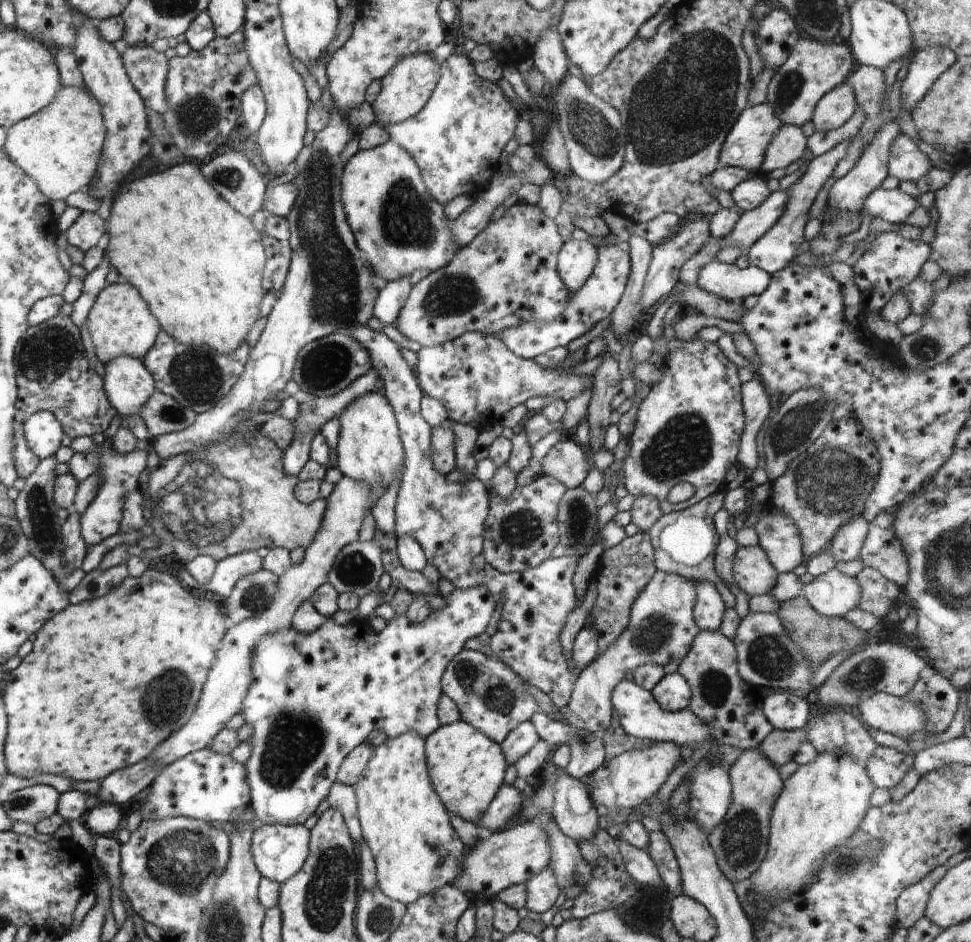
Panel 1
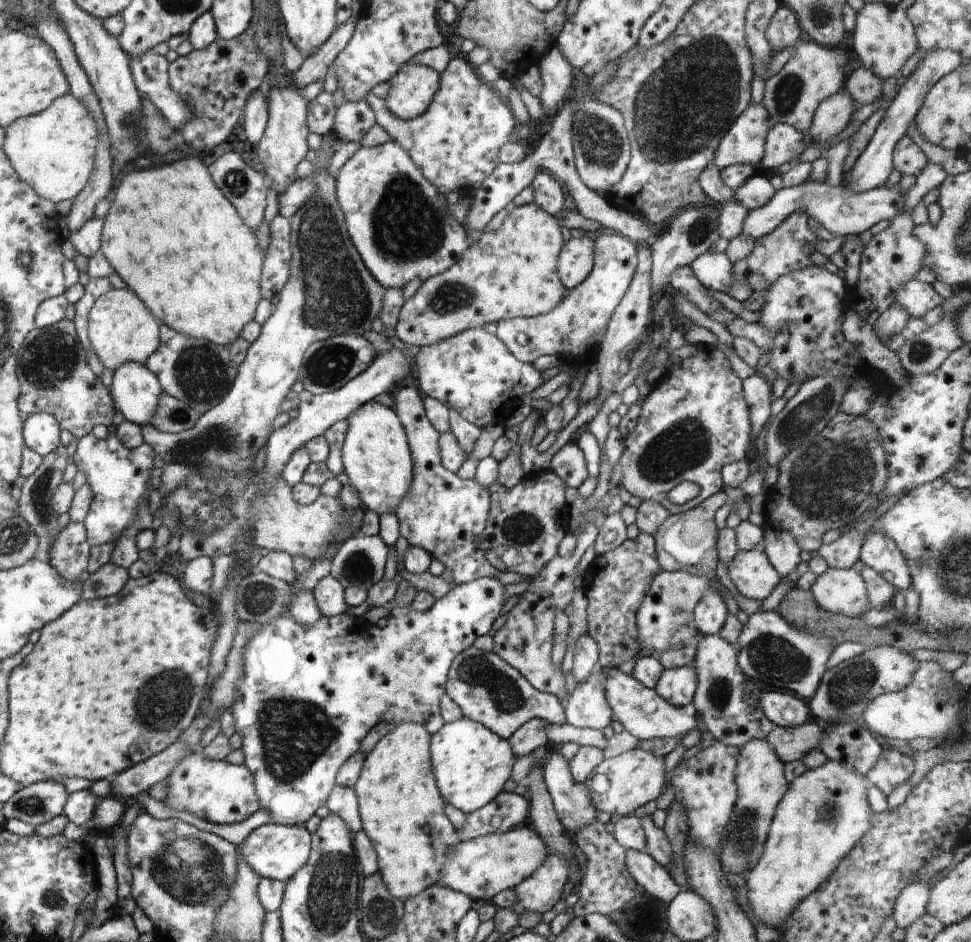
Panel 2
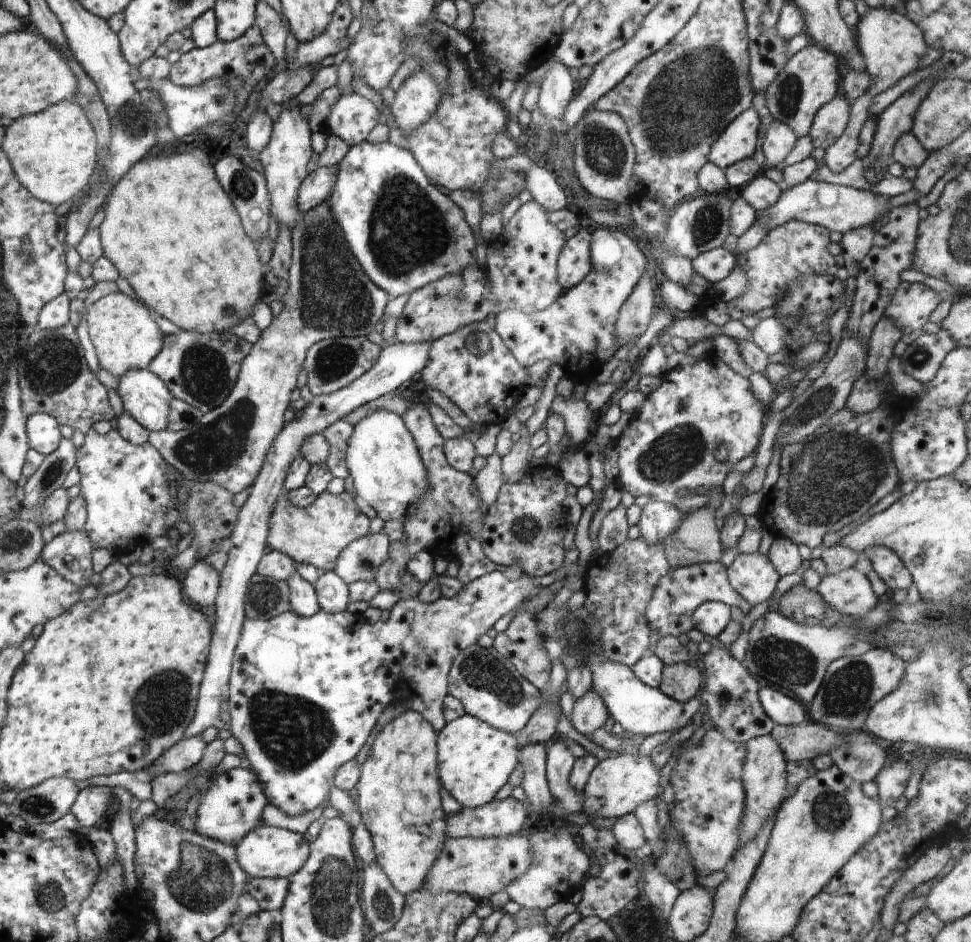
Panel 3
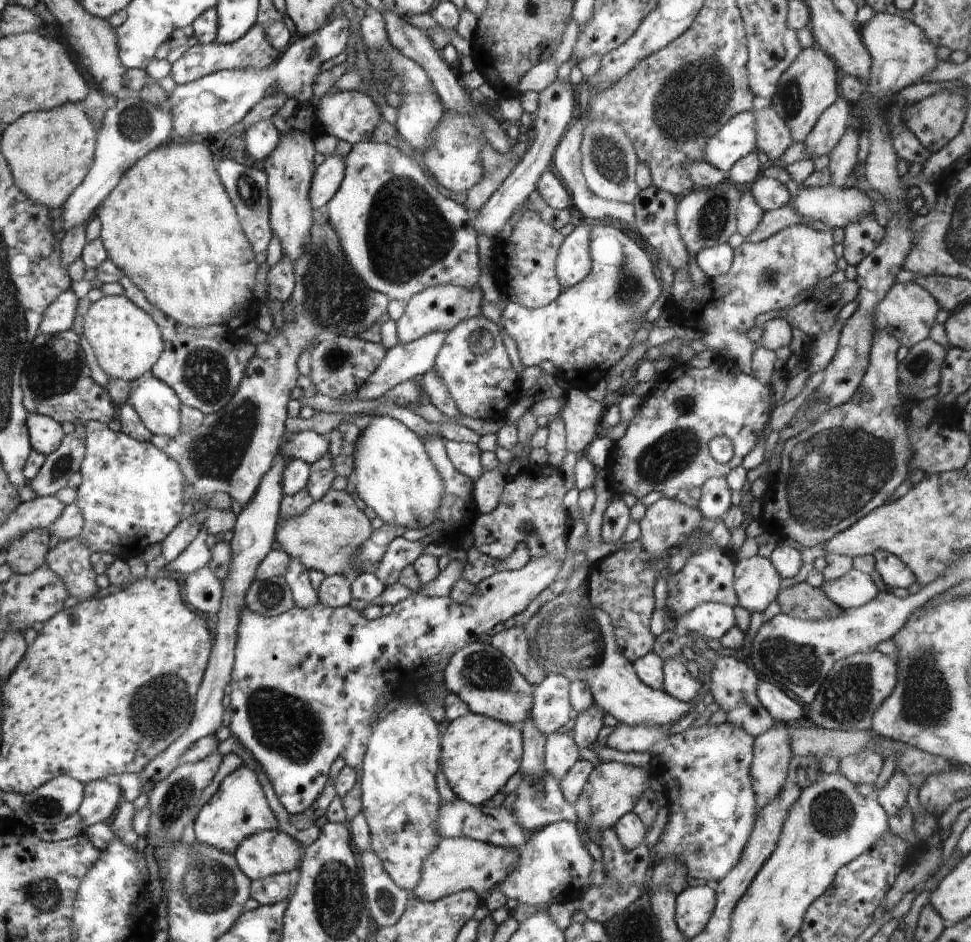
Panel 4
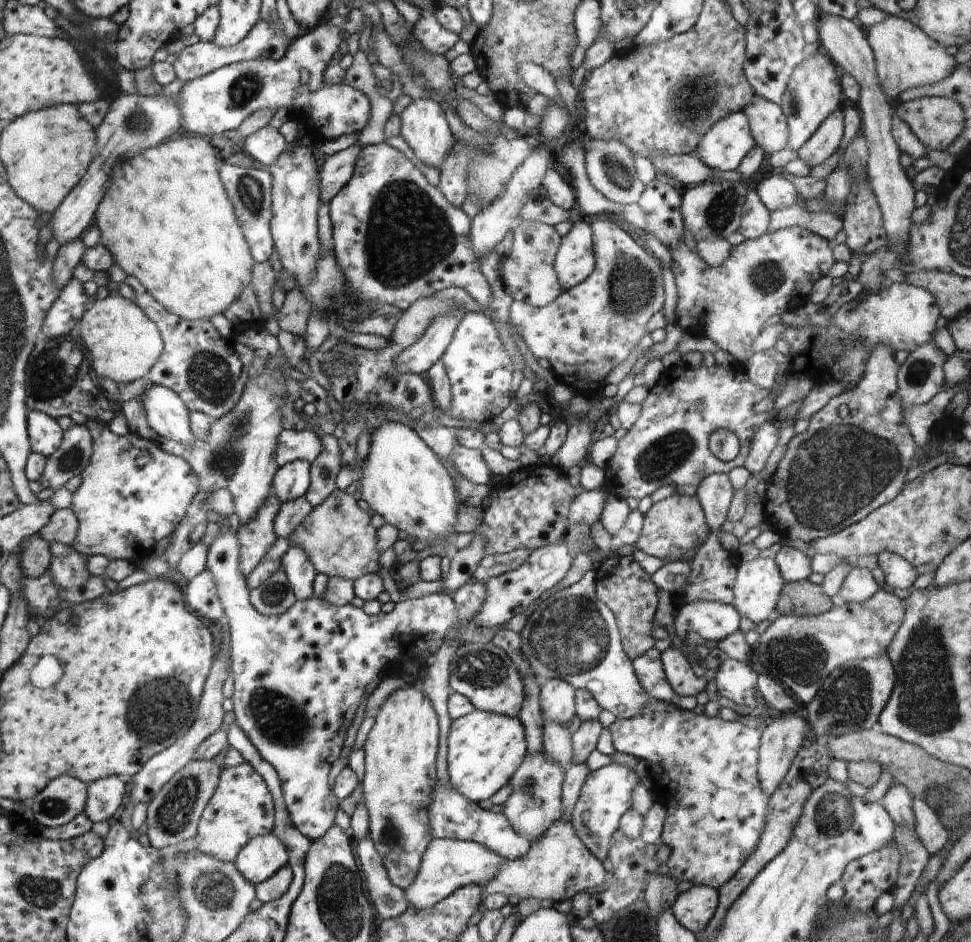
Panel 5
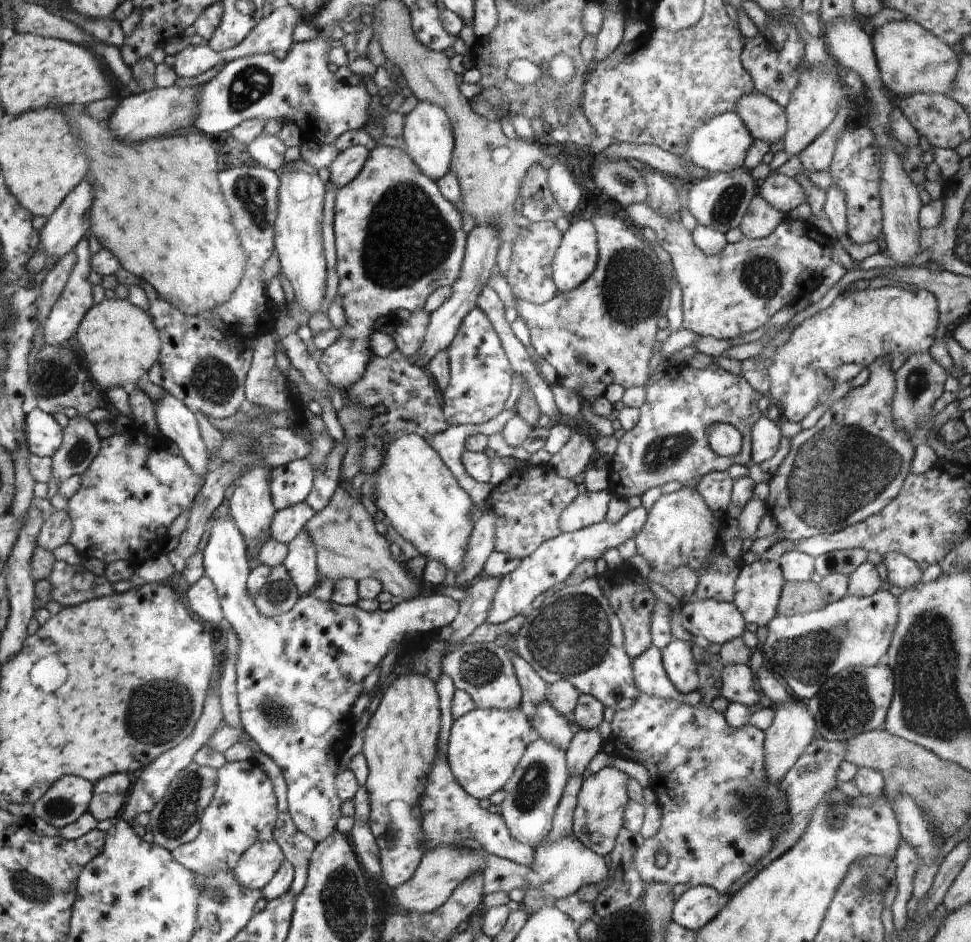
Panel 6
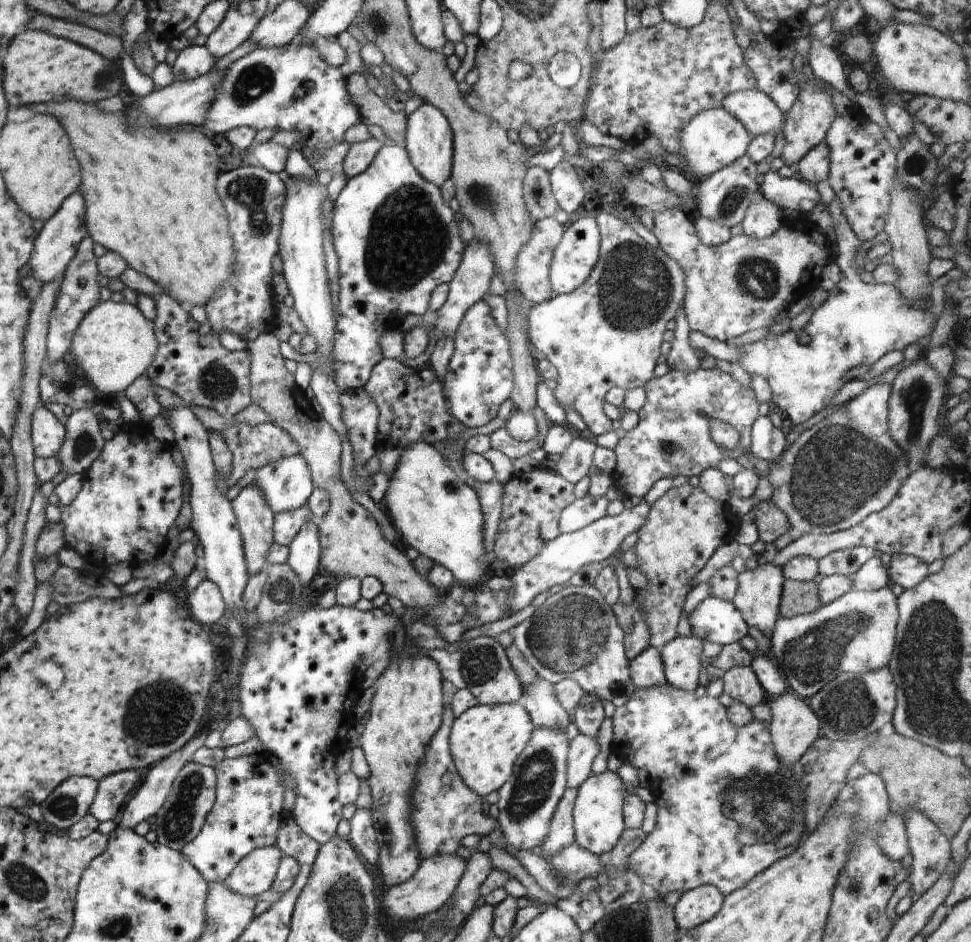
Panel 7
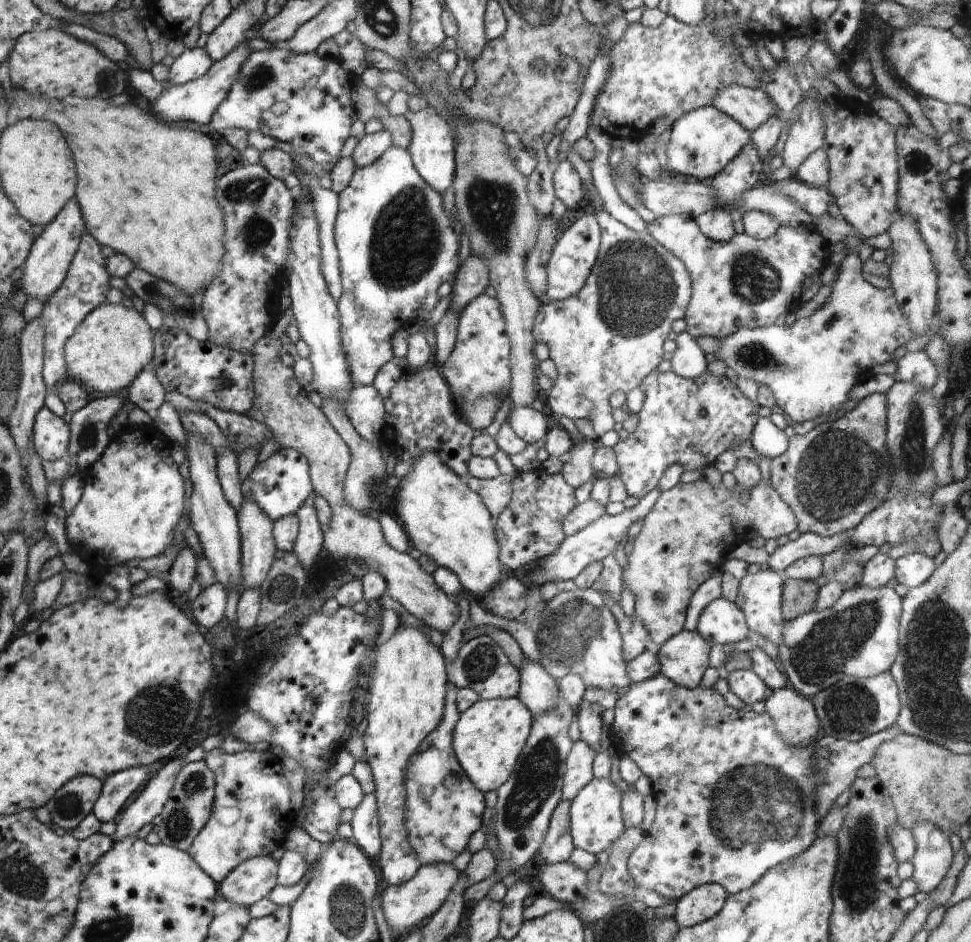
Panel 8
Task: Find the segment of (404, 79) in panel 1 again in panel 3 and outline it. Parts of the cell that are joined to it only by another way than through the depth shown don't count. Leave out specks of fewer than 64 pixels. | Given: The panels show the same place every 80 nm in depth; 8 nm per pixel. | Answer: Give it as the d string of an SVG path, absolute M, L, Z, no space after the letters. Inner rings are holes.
M420 69L420 72L404 80L388 108L392 111L395 125L405 137L426 124L434 112L438 112L440 100L441 92L436 80Z

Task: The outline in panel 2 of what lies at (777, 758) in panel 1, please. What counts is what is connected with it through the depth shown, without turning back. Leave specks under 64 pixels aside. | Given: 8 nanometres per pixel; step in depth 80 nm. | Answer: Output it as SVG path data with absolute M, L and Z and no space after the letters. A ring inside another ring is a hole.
M811 719L801 726L775 726L765 740L770 742L776 756L782 763L802 760L810 750L818 749L820 738L824 734L822 723Z

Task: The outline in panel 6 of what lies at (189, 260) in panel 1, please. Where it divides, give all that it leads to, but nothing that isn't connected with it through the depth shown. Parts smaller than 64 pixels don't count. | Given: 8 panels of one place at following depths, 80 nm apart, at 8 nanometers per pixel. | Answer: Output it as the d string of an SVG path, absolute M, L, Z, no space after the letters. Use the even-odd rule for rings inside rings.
M80 106L63 108L62 111L69 116L73 135L78 135L81 138L83 146L84 140L86 140L86 152L90 152L90 156L94 156L94 172L90 172L90 174L94 180L94 188L98 188L98 204L94 204L91 208L92 228L90 228L89 235L96 237L105 249L119 258L120 267L151 284L152 288L155 288L166 302L174 305L182 314L198 316L204 312L211 312L213 308L224 304L233 295L236 287L241 284L241 278L244 276L247 265L247 254L242 248L237 228L233 225L230 209L224 202L224 196L222 196L218 180L216 180L216 176L218 176L218 160L216 158L218 156L216 156L216 150L212 146L213 142L208 140L207 135L190 132L184 133L182 136L166 136L166 138L158 138L158 140L152 138L152 140L146 140L142 144L134 144L128 148L128 146L120 144L113 135L109 129L109 120L100 122L86 115Z

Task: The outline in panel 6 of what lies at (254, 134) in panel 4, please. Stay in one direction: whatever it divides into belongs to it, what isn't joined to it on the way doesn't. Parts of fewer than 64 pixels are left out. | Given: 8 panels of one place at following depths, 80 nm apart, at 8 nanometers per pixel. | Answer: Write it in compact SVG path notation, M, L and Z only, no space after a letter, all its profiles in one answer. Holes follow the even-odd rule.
M260 133L246 148L261 167L278 171L284 166L284 152L287 147L276 135Z

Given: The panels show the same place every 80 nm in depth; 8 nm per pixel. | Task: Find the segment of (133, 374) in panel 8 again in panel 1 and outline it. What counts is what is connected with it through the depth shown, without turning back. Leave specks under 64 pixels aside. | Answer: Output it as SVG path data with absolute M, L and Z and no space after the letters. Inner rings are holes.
M121 280L109 282L96 296L94 306L88 314L88 330L96 348L96 355L102 364L113 363L118 356L131 356L144 362L148 350L156 344L161 324L153 316L145 298L132 284Z

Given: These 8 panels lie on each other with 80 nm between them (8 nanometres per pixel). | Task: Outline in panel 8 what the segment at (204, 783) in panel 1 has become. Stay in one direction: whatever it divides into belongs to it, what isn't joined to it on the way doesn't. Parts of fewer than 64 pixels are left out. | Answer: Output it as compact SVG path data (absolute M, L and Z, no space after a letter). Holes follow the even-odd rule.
M271 747L266 750L243 750L235 754L227 754L220 748L208 753L205 764L212 770L215 778L215 800L212 806L212 814L206 822L206 826L198 832L196 839L188 850L190 856L206 874L214 880L216 885L221 884L238 864L254 856L268 856L285 844L285 818L296 808L299 795L296 796L289 788L286 780L280 755Z

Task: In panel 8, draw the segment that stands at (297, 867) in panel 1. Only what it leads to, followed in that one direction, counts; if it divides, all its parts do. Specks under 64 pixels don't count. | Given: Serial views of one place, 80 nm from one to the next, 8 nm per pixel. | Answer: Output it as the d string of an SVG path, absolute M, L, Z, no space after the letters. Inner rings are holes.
M271 855L254 856L238 864L221 884L218 893L232 904L249 908L262 898L267 898L278 887L278 863Z

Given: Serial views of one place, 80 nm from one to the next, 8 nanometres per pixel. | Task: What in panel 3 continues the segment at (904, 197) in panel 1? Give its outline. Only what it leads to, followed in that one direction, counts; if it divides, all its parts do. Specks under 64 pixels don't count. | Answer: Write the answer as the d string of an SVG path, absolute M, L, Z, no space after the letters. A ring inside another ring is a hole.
M808 178L803 183L792 185L790 183L790 188L781 192L781 197L778 197L773 207L758 213L755 224L762 224L764 228L770 230L794 219L823 226L830 232L846 234L851 230L870 227L876 220L881 220L882 216L892 209L888 207L889 199L890 197L875 194L871 190L855 189Z

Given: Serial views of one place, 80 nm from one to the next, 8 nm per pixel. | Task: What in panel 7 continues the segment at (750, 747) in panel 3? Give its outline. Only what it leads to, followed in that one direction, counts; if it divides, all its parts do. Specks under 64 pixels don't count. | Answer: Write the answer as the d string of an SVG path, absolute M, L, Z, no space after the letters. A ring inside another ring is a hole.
M784 693L774 700L768 699L768 704L772 711L772 720L767 726L770 731L771 743L781 765L788 771L819 737L819 720L810 708L808 701L796 694Z

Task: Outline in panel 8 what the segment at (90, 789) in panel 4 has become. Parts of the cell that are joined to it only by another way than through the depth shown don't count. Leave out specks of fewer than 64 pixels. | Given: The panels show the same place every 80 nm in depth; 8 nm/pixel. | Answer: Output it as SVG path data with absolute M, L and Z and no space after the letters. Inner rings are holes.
M134 766L111 775L102 786L101 794L94 804L93 814L100 823L114 821L122 812L128 798L148 780L148 766Z

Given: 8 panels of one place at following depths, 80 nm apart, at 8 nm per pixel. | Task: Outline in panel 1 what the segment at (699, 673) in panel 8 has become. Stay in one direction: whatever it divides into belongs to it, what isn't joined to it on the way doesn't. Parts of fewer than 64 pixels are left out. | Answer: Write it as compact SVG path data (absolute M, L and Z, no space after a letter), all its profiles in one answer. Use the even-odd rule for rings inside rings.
M680 672L665 674L651 691L658 704L668 712L678 712L689 707L691 702L690 684Z

